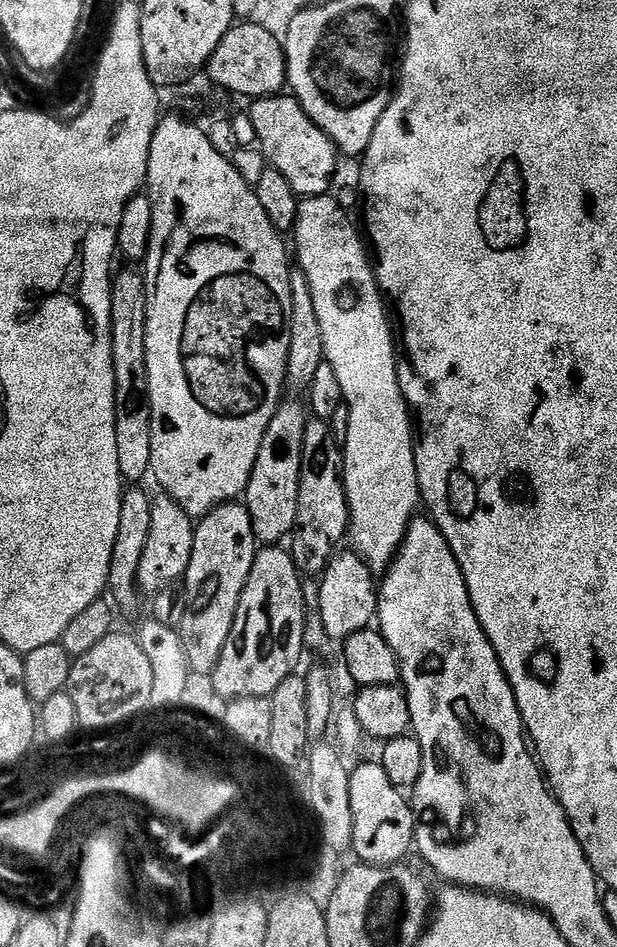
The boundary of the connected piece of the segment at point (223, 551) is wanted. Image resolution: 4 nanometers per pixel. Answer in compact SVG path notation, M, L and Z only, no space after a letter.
M227 502L211 508L195 525L194 550L190 566L183 574L186 590L186 618L179 634L182 649L193 673L207 677L222 658L222 646L230 638L242 590L252 573L258 541L248 509L240 502Z

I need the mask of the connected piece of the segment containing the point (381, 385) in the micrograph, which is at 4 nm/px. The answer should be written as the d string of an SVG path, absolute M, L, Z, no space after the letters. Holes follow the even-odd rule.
M332 194L301 199L296 211L294 256L300 259L297 260L298 267L310 282L310 294L314 294L314 314L318 314L318 326L322 326L325 361L334 366L334 374L338 374L338 386L342 386L344 402L349 406L349 433L342 445L344 493L348 499L347 539L350 544L352 540L351 547L368 563L373 573L383 574L392 565L396 551L404 541L408 523L417 515L416 504L418 508L422 497L416 473L414 424L408 421L410 409L396 373L398 348L392 345L394 328L386 311L385 297L376 284L376 273L370 263L365 237L357 225L356 228ZM355 288L356 296L351 296L348 292Z

